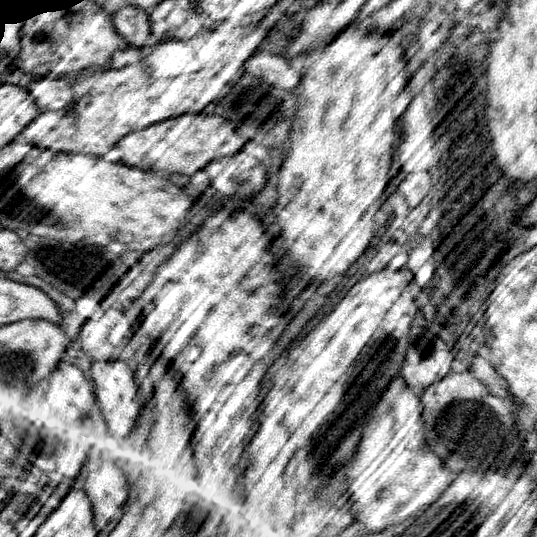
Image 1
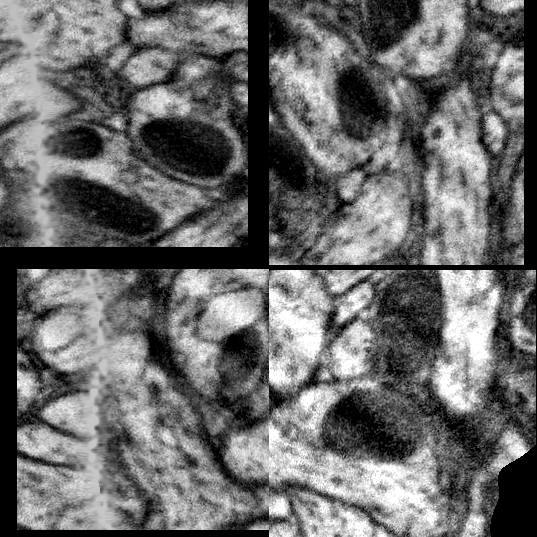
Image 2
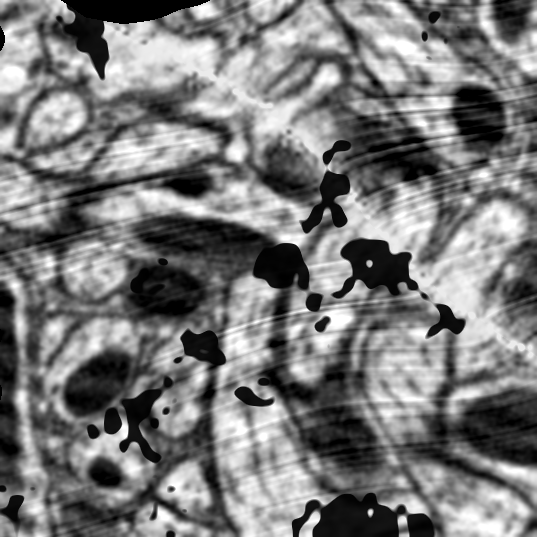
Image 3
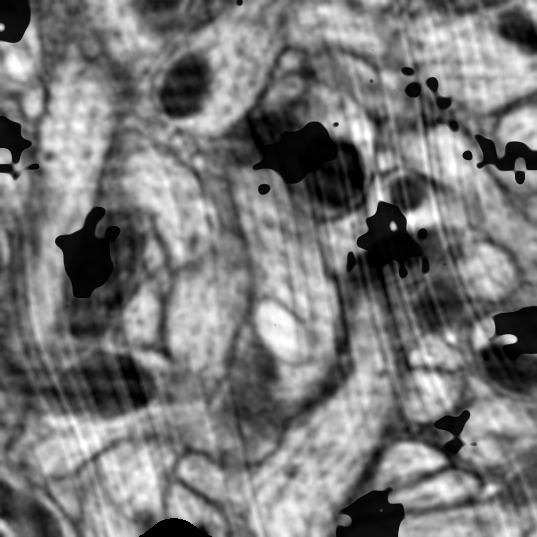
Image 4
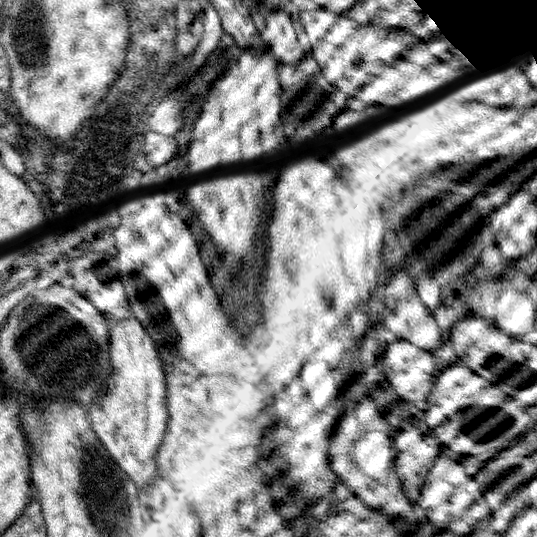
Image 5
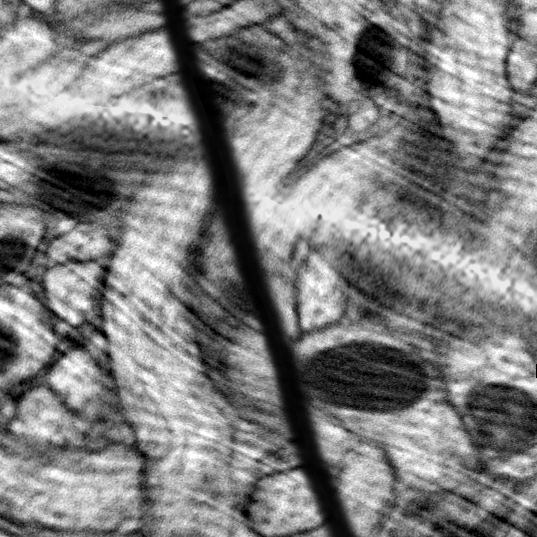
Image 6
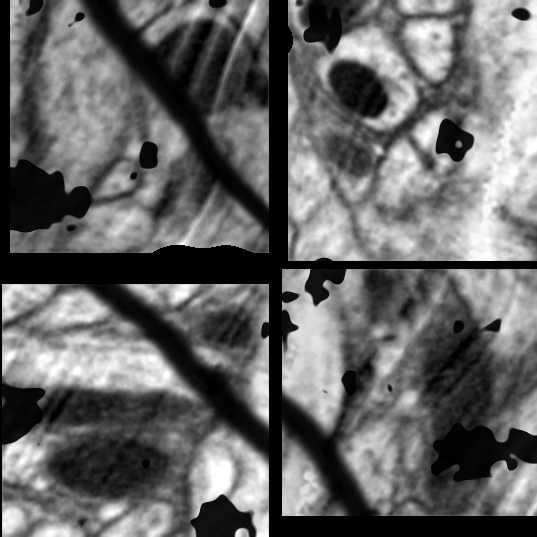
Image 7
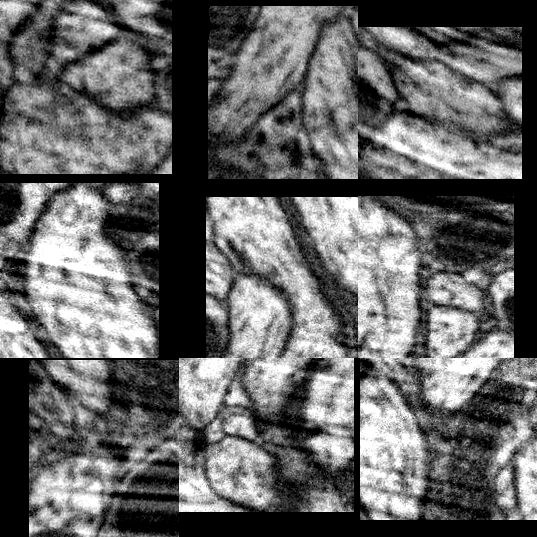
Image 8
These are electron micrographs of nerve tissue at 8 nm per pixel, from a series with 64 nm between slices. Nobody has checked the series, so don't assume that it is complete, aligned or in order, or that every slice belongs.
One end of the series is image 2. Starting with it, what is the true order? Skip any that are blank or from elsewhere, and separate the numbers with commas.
2, 4, 3, 6, 8, 7, 5, 1

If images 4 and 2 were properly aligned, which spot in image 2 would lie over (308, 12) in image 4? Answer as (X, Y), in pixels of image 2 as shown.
(224, 14)

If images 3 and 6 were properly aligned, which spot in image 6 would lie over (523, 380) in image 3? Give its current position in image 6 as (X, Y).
(368, 336)

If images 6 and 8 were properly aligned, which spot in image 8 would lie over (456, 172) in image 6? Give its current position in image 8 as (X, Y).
(445, 452)

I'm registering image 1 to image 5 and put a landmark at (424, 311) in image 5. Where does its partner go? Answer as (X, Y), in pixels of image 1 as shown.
(92, 327)

